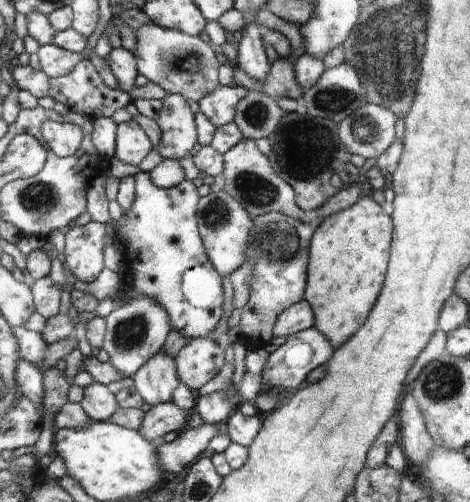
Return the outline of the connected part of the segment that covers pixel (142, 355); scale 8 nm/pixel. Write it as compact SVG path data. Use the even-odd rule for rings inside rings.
M135 297L133 303L129 301L125 305L117 305L105 318L105 324L106 334L101 348L107 351L108 361L124 378L135 376L139 369L161 352L172 331L168 310L153 301L152 297Z

